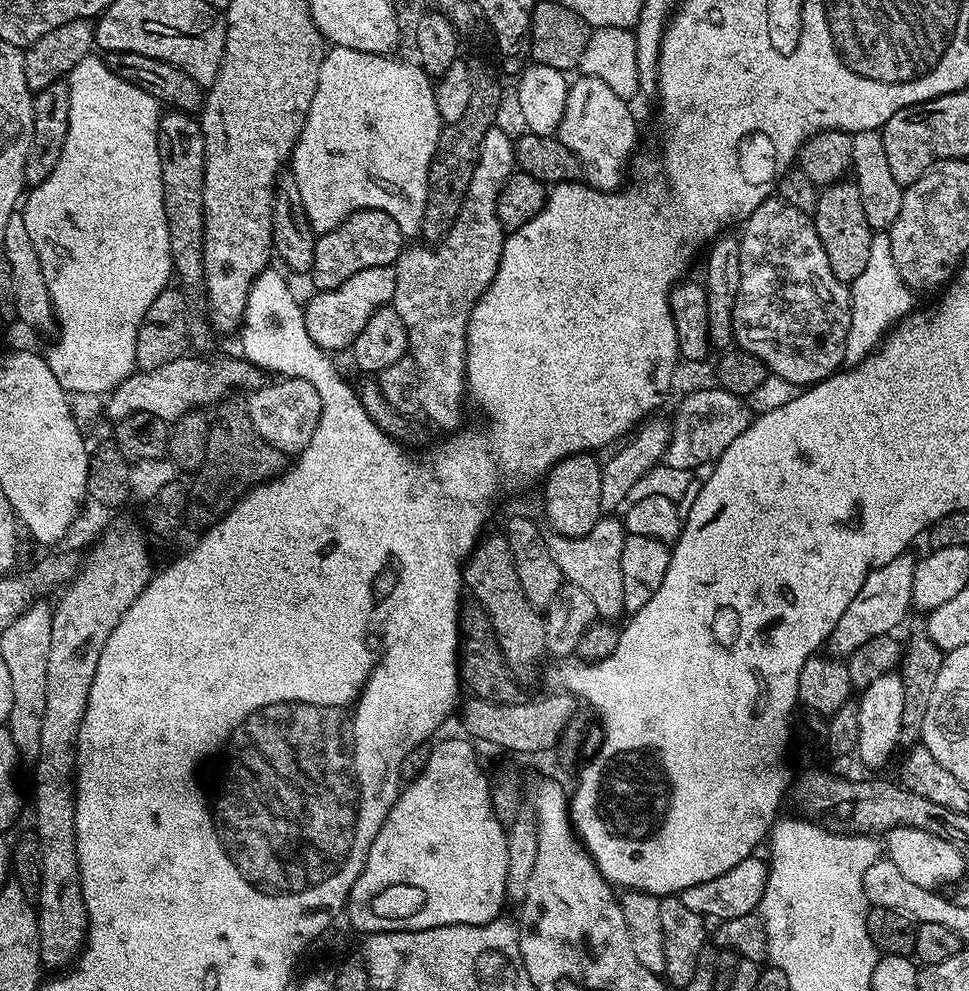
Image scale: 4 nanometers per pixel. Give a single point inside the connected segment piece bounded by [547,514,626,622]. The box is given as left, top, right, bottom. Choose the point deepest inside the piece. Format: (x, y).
(593, 564)

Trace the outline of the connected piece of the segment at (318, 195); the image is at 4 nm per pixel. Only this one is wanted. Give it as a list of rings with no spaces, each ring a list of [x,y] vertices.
[[[329,47],[318,74],[318,90],[310,102],[300,141],[290,157],[290,172],[296,175],[295,195],[313,232],[329,232],[351,212],[380,208],[398,222],[405,238],[421,231],[428,198],[428,171],[440,140],[442,121],[430,77],[419,63],[395,60],[392,54],[379,56],[353,48]]]

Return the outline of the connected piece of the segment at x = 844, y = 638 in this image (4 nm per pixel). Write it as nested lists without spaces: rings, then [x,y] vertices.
[[[905,554],[894,558],[894,562],[886,562],[886,566],[872,569],[862,590],[858,590],[854,602],[846,606],[846,614],[842,614],[838,626],[833,630],[830,648],[836,652],[851,654],[864,647],[866,642],[897,631],[895,628],[908,616],[908,608],[913,607],[912,583],[916,561],[915,555]]]

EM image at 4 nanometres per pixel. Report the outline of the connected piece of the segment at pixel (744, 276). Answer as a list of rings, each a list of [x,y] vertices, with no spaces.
[[[769,198],[764,200],[762,206],[758,206],[758,210],[748,217],[743,228],[744,236],[739,237],[740,281],[738,282],[738,298],[734,302],[734,310],[732,311],[732,335],[735,343],[745,352],[754,354],[754,358],[758,358],[767,366],[771,375],[782,378],[786,382],[797,386],[811,386],[820,380],[825,380],[827,376],[831,376],[845,363],[846,340],[852,325],[852,294],[849,285],[841,282],[834,274],[834,270],[830,270],[830,258],[826,258],[822,238],[818,238],[815,219],[802,210],[794,210],[794,206],[790,206],[782,199]]]

